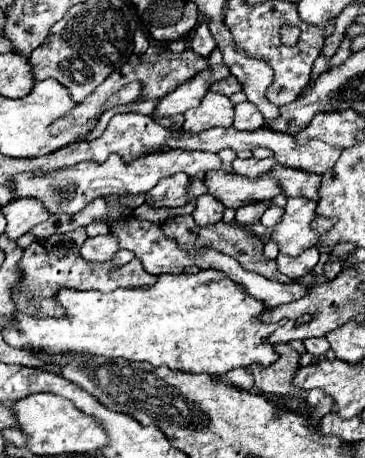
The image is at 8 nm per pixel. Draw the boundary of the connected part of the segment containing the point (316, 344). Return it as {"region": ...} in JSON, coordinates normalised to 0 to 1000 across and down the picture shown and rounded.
{"region":[[[858,736],[858,740],[841,740],[841,745],[830,745],[836,749],[836,762],[841,762],[841,771],[852,771],[852,775],[868,775],[868,779],[890,779],[890,771],[901,766],[901,753],[896,753],[896,740],[885,736]]]}

